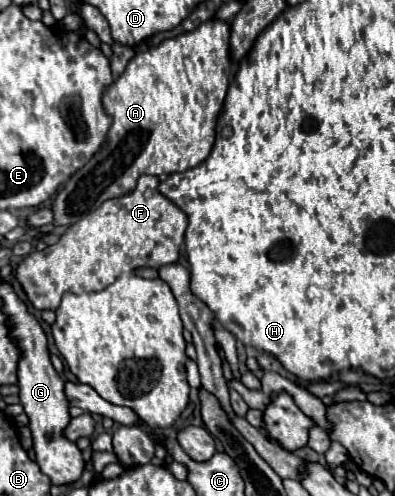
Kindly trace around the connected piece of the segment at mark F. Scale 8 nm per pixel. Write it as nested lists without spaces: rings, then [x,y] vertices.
[[[140,176],[132,192],[106,200],[72,224],[54,246],[24,258],[16,270],[16,278],[34,308],[56,310],[64,292],[96,292],[112,284],[120,274],[134,272],[140,266],[160,268],[178,262],[188,218],[174,202],[158,192],[158,182],[158,176]]]

